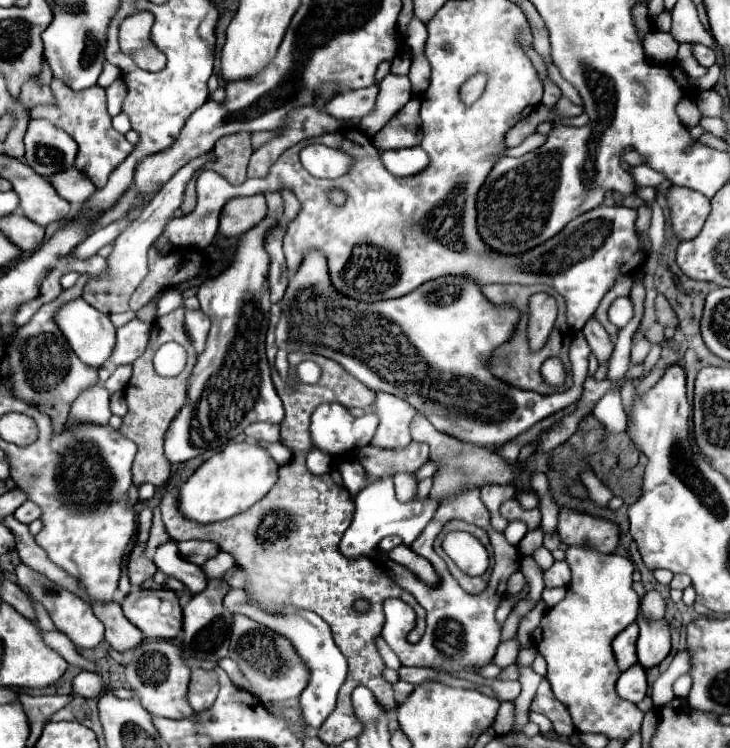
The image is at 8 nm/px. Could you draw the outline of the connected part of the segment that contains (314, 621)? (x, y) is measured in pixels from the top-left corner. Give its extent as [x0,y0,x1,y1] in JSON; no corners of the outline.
[225,591,347,728]

